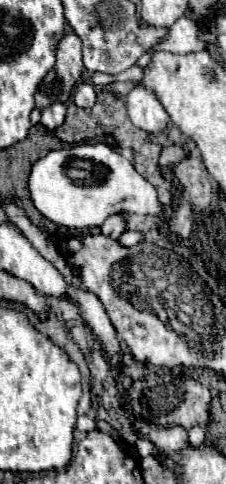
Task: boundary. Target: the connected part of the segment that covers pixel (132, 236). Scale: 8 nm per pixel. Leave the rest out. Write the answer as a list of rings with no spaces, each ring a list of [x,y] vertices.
[[[125,231],[117,241],[119,241],[119,245],[123,245],[123,247],[135,247],[141,239],[143,239],[143,233],[137,233],[137,231]]]

